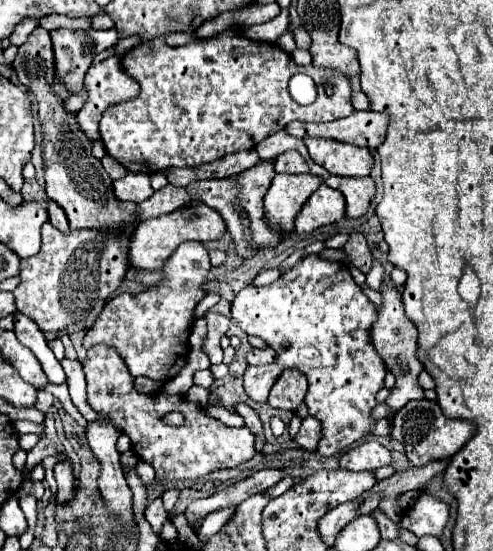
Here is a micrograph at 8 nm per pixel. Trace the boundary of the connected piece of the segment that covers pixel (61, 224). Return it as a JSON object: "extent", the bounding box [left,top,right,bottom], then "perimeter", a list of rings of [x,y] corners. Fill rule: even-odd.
{"extent":[47,202,69,232],"perimeter":[[[49,202],[47,210],[49,210],[49,222],[51,222],[57,230],[67,230],[67,232],[69,232],[69,220],[67,220],[67,214],[63,212],[63,208],[57,206],[55,202]]]}

